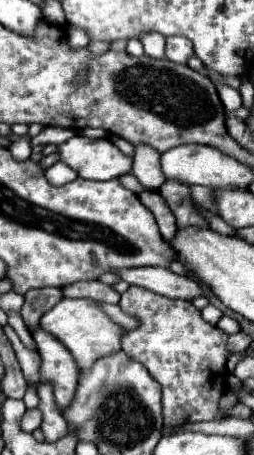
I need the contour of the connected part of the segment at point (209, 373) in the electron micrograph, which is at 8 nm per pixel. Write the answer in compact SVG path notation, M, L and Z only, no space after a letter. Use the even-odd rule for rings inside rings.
M130 286L120 300L120 308L140 320L140 328L126 332L122 348L130 358L142 362L150 376L162 386L164 424L180 426L188 422L214 420L218 400L226 390L226 334L204 322L198 308L188 300L170 300L140 286Z

